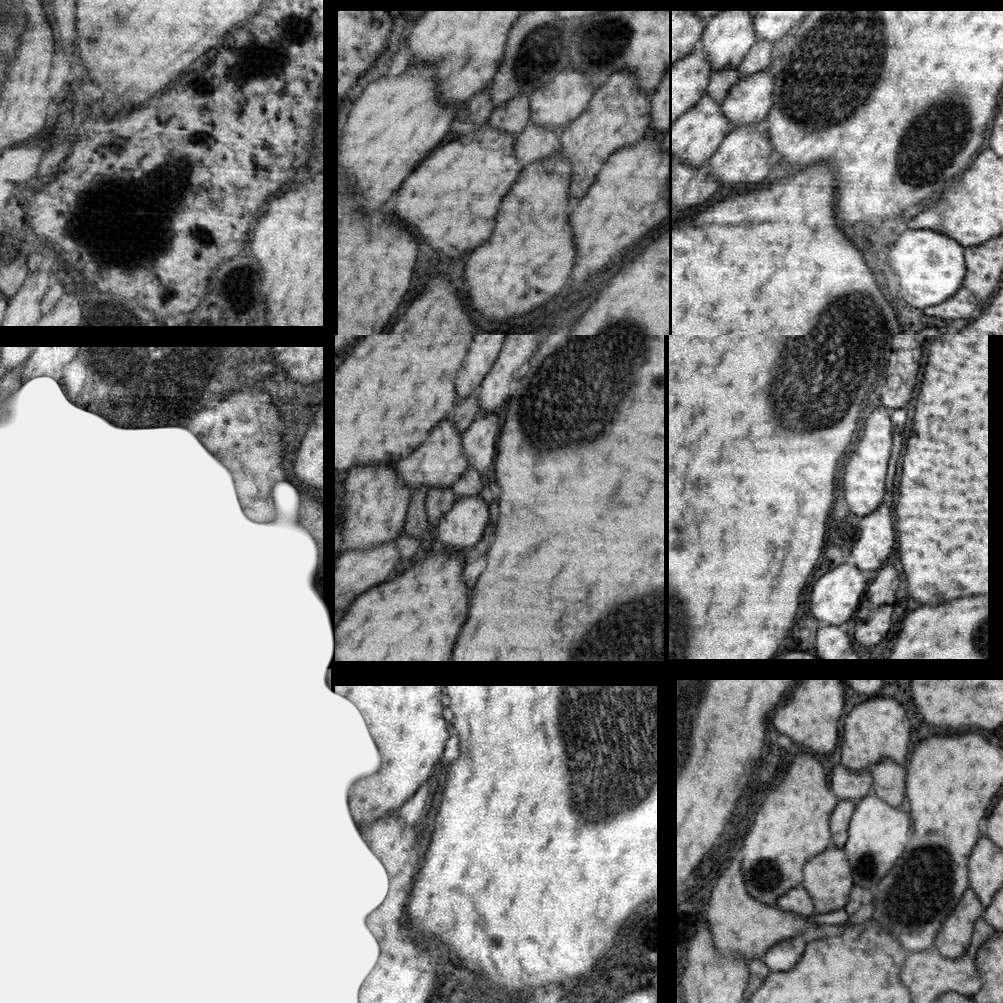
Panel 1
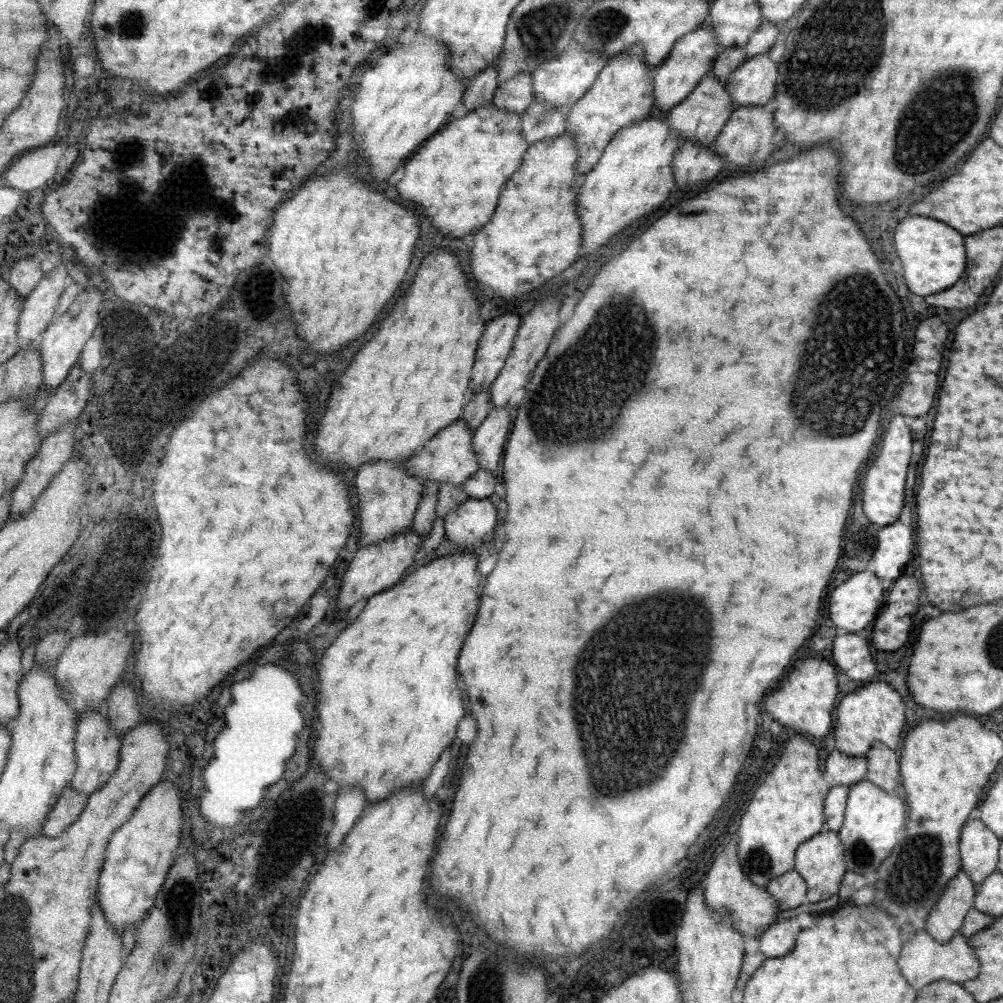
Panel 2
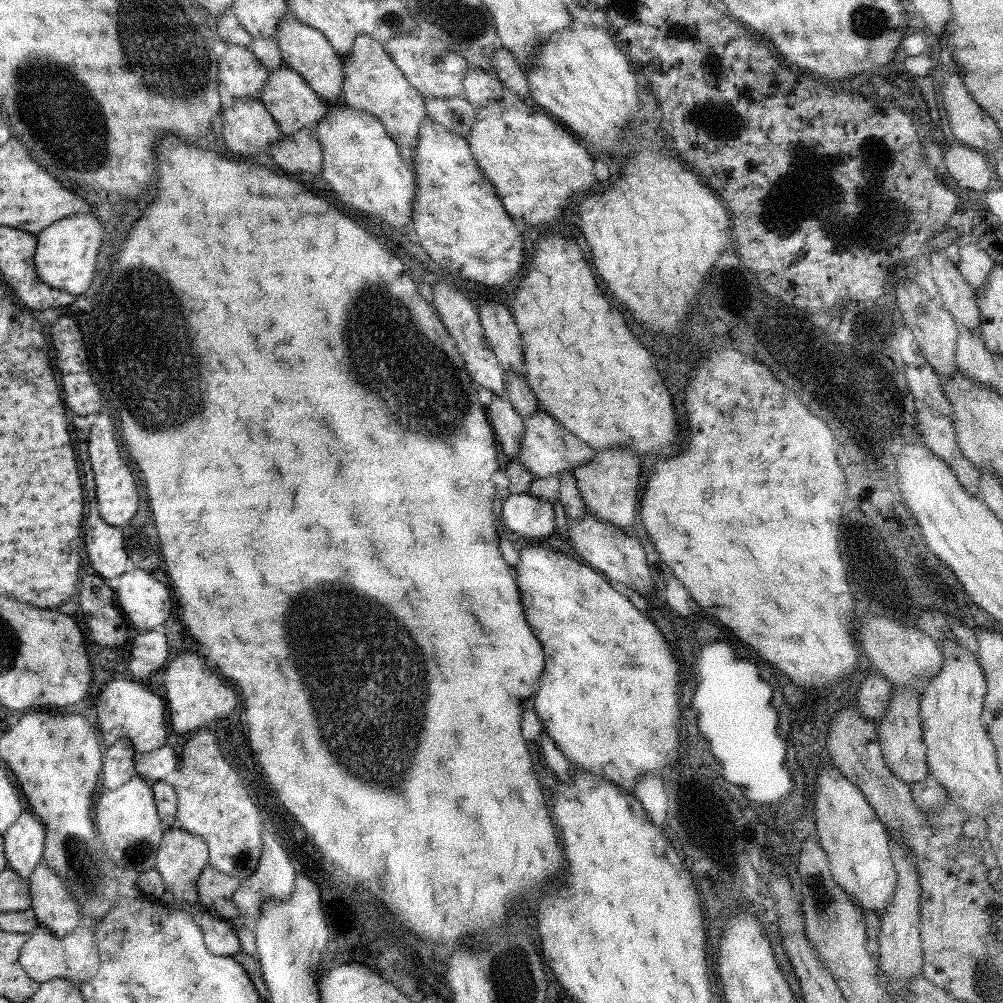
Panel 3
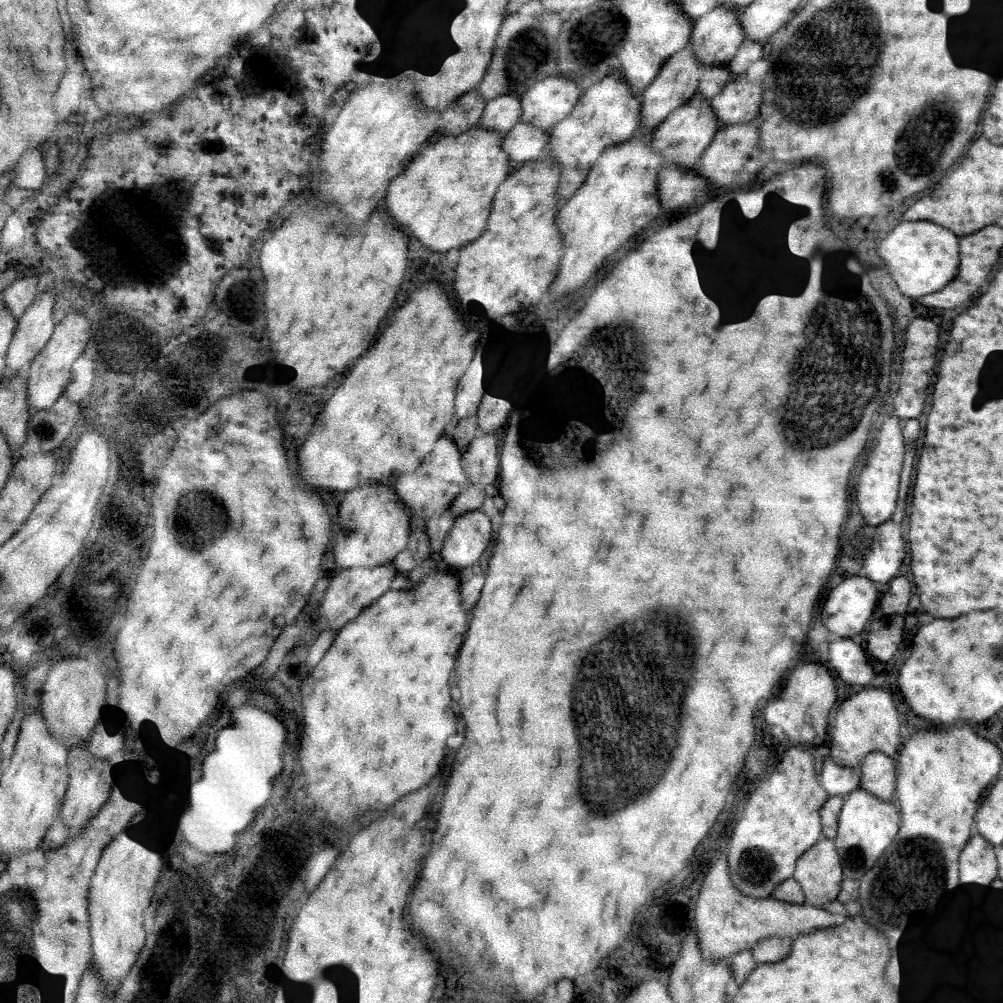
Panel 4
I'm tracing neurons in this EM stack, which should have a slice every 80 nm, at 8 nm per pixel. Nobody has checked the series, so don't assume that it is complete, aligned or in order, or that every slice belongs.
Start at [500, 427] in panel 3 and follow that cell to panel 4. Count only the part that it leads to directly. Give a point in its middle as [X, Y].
[480, 460]

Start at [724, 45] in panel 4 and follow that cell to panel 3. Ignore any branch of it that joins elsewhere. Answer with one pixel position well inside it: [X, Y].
[259, 3]

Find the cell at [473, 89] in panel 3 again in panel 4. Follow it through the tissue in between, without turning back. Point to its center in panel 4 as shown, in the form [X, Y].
[502, 113]

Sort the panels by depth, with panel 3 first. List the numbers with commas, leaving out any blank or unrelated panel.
3, 2, 1, 4

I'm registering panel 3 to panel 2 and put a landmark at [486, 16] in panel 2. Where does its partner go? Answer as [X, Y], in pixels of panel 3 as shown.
[516, 16]

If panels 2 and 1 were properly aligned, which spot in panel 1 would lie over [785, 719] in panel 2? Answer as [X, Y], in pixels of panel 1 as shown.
[793, 730]

